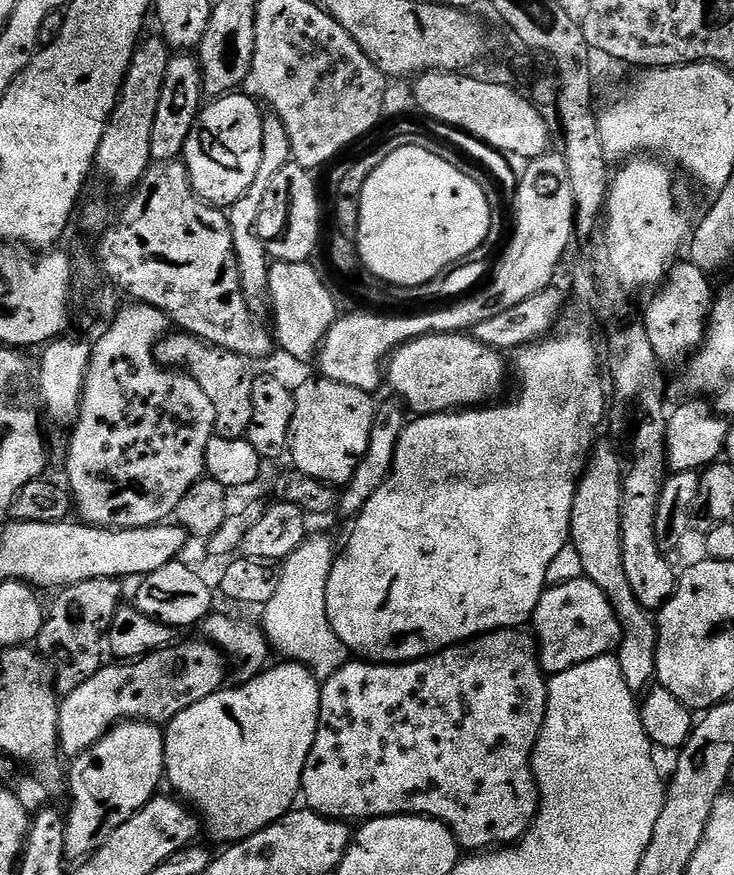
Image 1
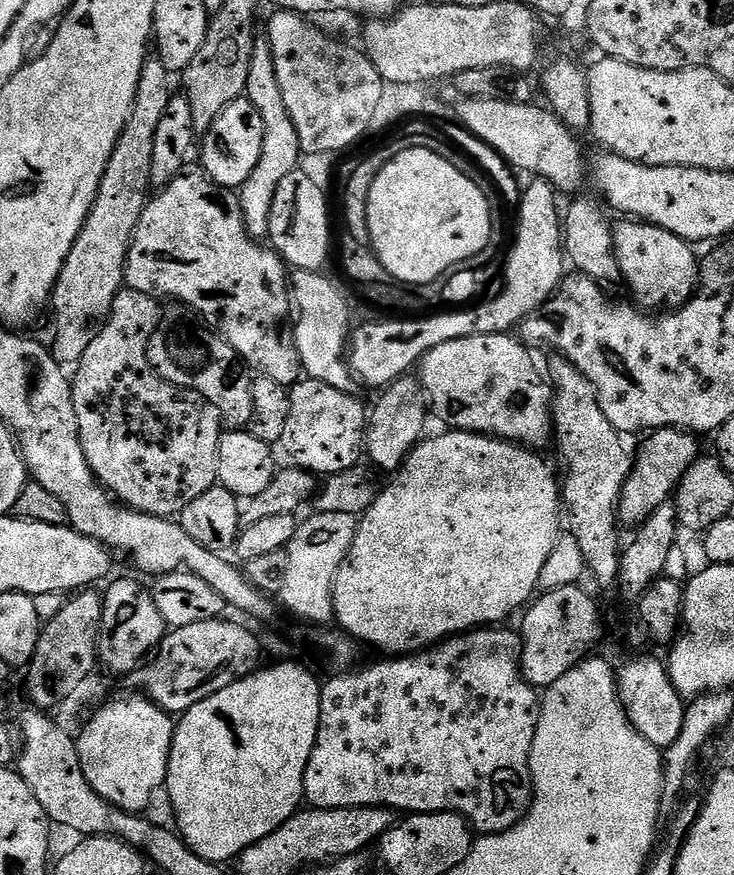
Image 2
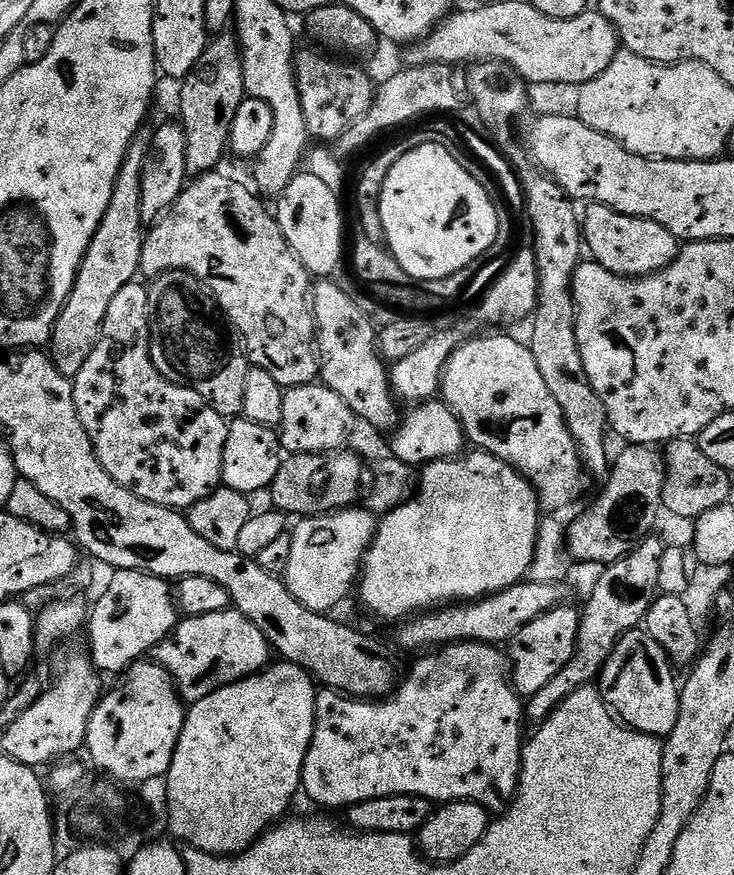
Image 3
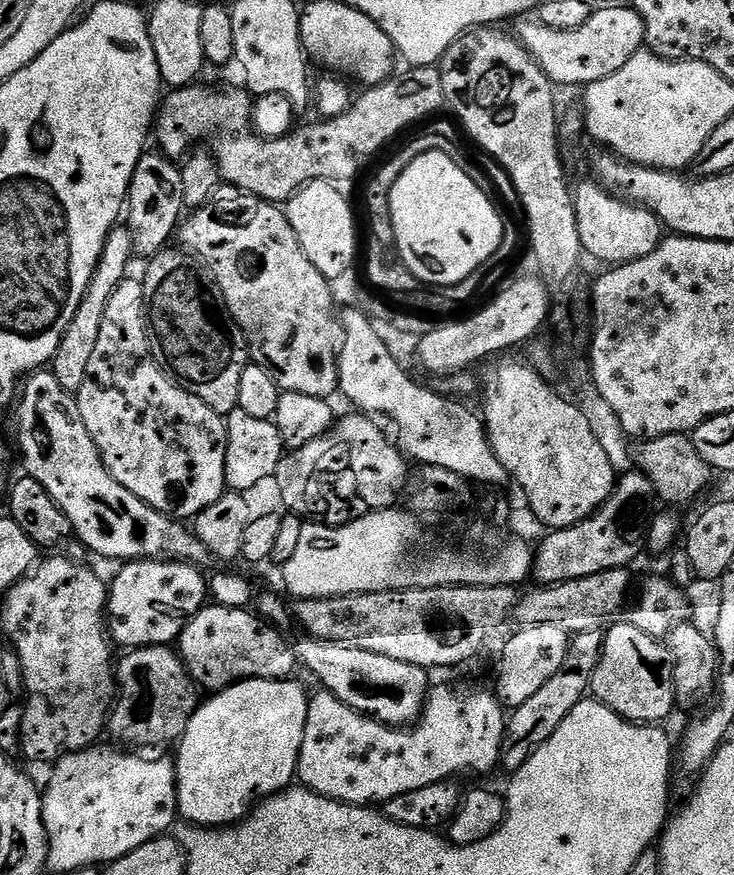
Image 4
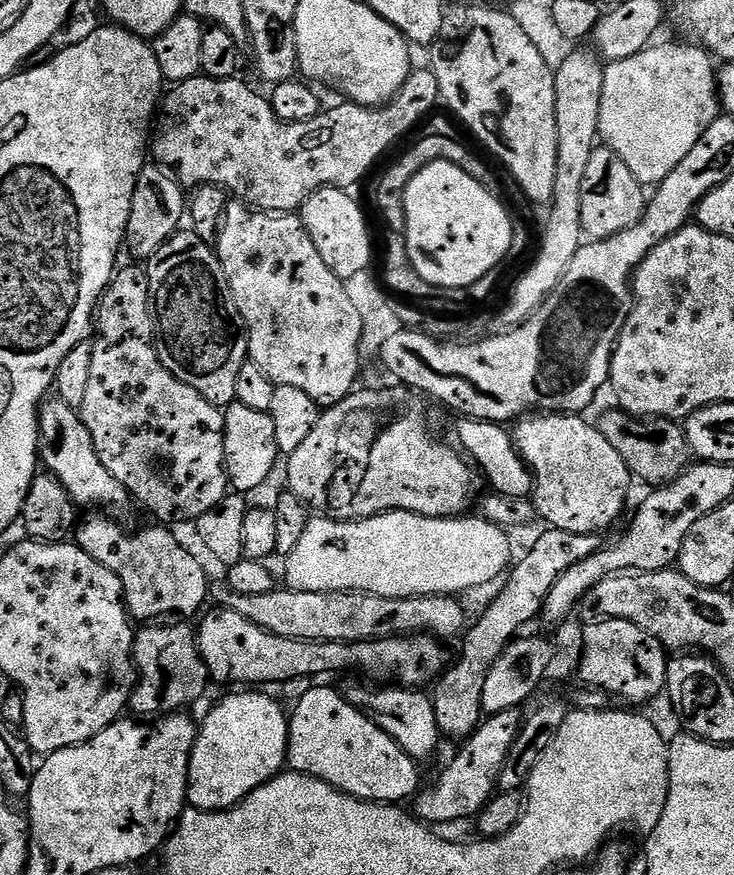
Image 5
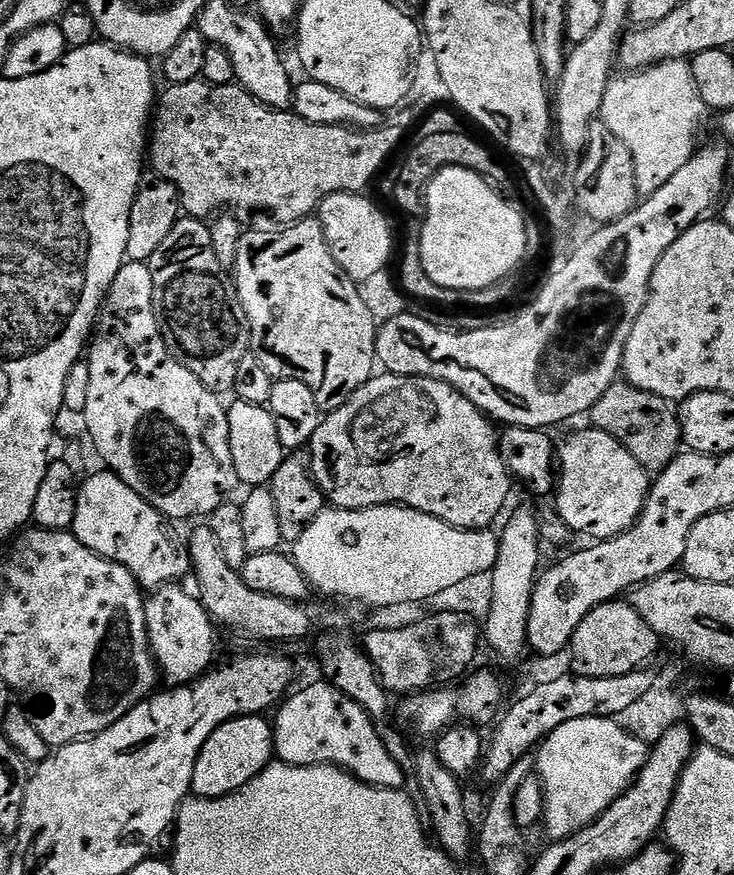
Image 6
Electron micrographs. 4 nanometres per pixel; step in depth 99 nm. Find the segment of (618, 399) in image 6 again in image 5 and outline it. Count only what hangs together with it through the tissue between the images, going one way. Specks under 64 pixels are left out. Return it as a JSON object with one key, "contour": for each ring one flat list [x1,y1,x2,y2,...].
{"contour":[[615,410,598,420,600,433,622,454,622,462,631,470,637,481,645,480,648,486,669,484,677,480,690,464,690,449,683,427,675,420,641,418,629,412]]}

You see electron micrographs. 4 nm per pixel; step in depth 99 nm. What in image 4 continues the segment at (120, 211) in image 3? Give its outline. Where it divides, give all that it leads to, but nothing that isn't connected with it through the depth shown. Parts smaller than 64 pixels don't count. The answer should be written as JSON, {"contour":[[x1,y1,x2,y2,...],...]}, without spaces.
{"contour":[[117,226,108,236,108,241,96,267,96,273,92,275,90,286,82,298,82,306,78,306,78,314,74,314,74,322,70,322,70,330,66,330,58,350,52,355,50,361,50,371,70,393,76,393,82,386,82,382,86,382,86,369,94,354,94,346,98,343,98,333,102,331,106,302,110,302,110,294,114,294,114,290,118,290,120,283,129,275,128,263,131,260,134,260,132,230,127,226]]}

